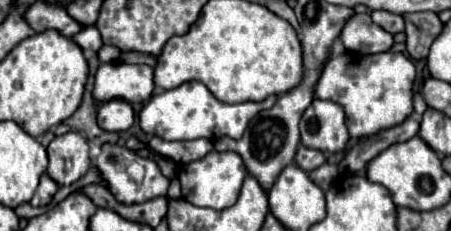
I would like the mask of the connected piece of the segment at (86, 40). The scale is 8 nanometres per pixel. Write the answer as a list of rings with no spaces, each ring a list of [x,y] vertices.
[[[93,25],[85,27],[81,33],[77,33],[77,37],[73,37],[73,41],[77,45],[81,45],[81,49],[93,49],[93,51],[99,51],[103,45],[101,35],[97,33],[97,29]]]

